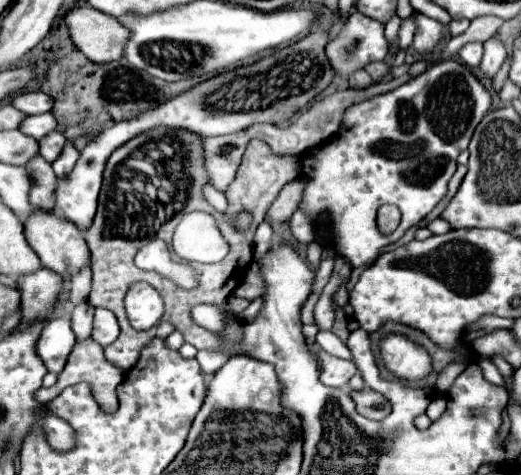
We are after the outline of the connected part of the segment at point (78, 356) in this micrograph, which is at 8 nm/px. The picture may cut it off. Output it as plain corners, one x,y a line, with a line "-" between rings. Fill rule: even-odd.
88,338
88,340
84,340
84,342
76,342
76,346
74,346
74,350
72,350
72,354
70,354
70,358
68,358
68,362
66,362
62,374
58,376
58,382
56,382
52,388
38,388
38,392
36,392
34,396
36,396
36,400
38,400
40,404
46,404
46,402
54,400
54,398
56,398
64,388
68,388
70,384
88,382
88,384
92,386
94,398
98,400
98,404
102,406
102,410
106,410
106,412
114,412
114,410
118,408
118,400
116,400
114,390
116,390
118,382
122,382
122,378
124,378
122,368
120,368
120,378
118,378
118,366
110,364
108,360
104,360
102,346

